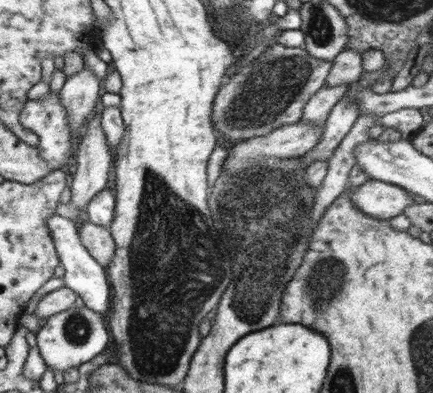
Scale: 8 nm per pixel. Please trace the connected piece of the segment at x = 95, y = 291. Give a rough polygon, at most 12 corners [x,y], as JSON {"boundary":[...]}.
{"boundary":[[47,223],[64,267],[64,285],[85,306],[111,312],[110,279],[82,245],[80,224]]}

